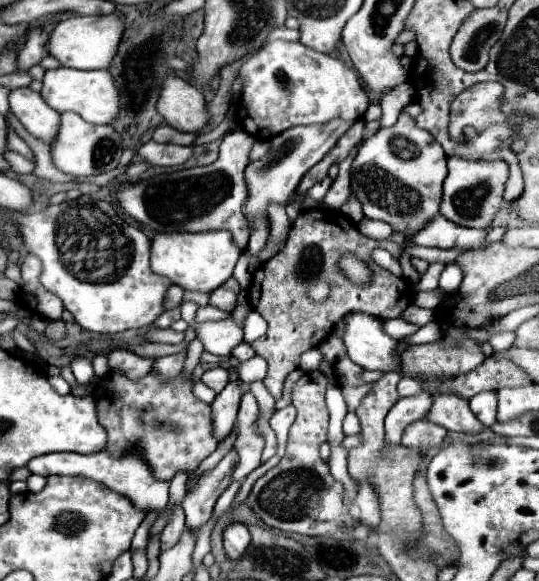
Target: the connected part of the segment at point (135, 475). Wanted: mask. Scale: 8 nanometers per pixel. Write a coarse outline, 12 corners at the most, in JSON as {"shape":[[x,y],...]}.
{"shape":[[53,452],[31,474],[93,478],[145,512],[163,512],[169,484],[139,454]]}

